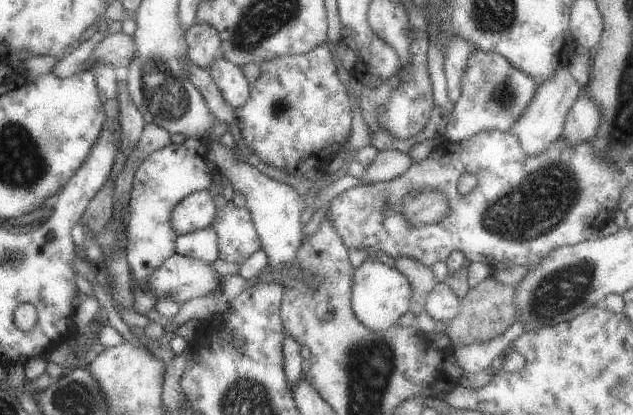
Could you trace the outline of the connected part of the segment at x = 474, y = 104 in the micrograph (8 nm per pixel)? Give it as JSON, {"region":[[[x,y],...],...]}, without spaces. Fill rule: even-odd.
{"region":[[[471,50],[460,78],[459,96],[452,103],[441,134],[442,140],[459,142],[482,130],[508,132],[532,101],[537,85],[534,78],[513,68],[501,55]]]}

